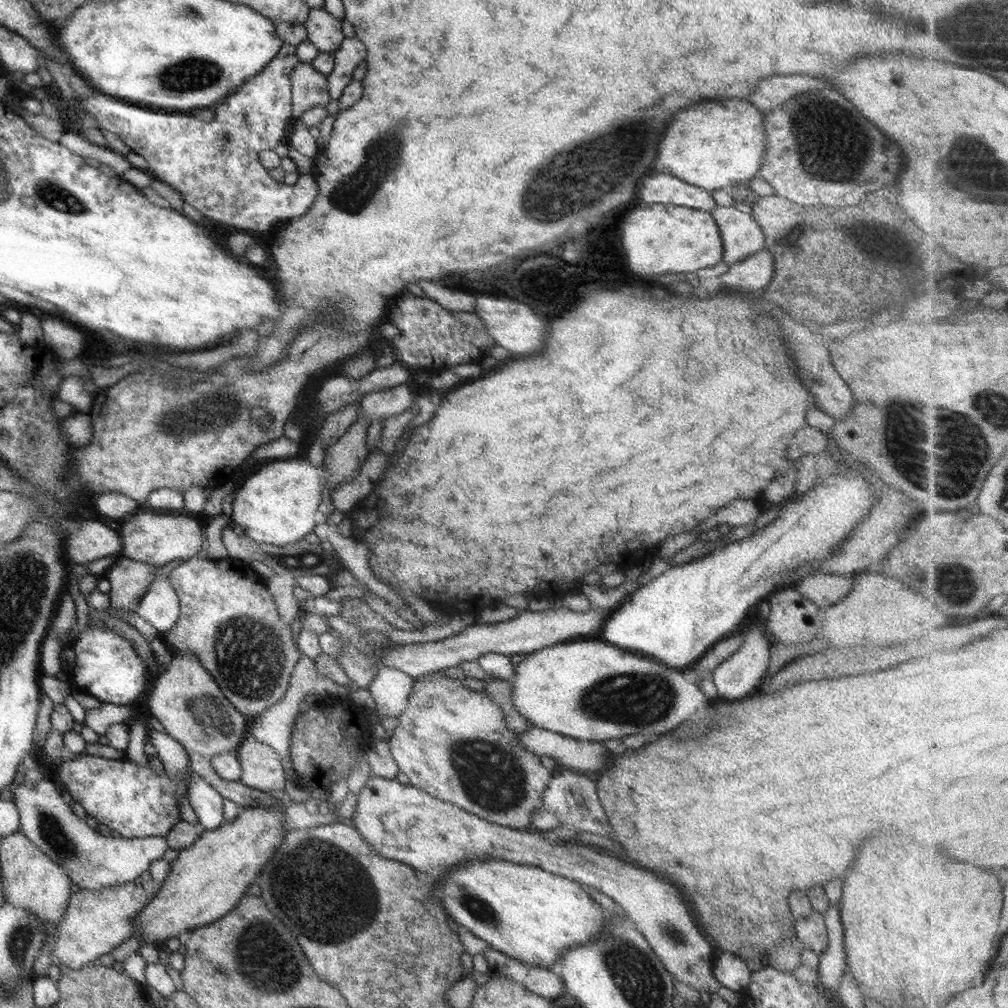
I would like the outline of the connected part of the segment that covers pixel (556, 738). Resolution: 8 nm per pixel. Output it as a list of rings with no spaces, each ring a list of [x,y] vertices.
[[[528,726],[524,732],[518,732],[517,737],[525,749],[533,752],[537,757],[550,756],[557,764],[557,769],[568,769],[577,773],[594,772],[607,765],[609,756],[612,754],[604,746],[604,741],[592,742],[590,740],[580,740],[556,734],[554,731],[539,727]]]

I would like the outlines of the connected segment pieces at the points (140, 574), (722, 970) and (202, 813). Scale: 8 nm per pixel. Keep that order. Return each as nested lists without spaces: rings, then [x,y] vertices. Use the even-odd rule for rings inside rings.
[[[131,558],[119,559],[107,572],[110,590],[107,593],[111,608],[136,610],[142,596],[149,589],[160,568],[152,567]]]
[[[717,954],[714,960],[713,976],[722,986],[742,992],[751,982],[752,971],[742,958],[732,954]]]
[[[190,773],[187,778],[187,799],[206,829],[217,829],[225,824],[222,817],[223,796],[199,774]]]

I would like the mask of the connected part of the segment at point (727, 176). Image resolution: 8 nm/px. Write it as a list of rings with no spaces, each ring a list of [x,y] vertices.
[[[745,99],[704,102],[686,112],[680,112],[670,124],[666,136],[660,142],[657,168],[664,170],[682,182],[707,191],[733,190],[738,182],[746,182],[758,176],[763,154],[767,152],[767,134],[763,111]]]

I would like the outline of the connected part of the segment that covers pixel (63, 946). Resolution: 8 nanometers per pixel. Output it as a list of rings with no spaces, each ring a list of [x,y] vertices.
[[[126,883],[108,886],[102,890],[84,890],[71,893],[60,923],[54,925],[54,937],[50,941],[51,957],[57,966],[66,965],[70,970],[79,970],[94,963],[101,954],[108,954],[134,935],[132,921],[146,907],[150,888],[142,883]]]

